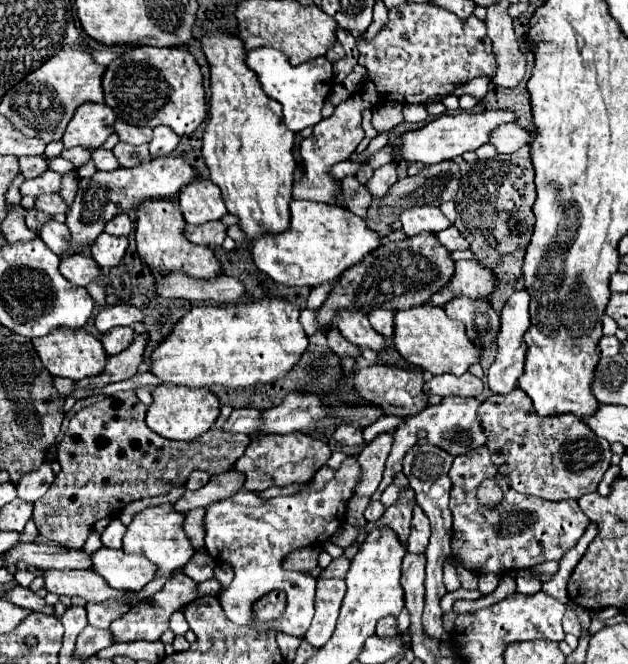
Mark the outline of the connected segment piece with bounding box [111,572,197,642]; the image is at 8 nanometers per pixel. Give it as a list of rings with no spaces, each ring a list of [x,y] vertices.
[[[183,572],[175,574],[171,580],[165,582],[165,586],[153,594],[153,602],[145,602],[139,606],[133,606],[123,618],[119,618],[117,622],[113,622],[111,630],[117,642],[129,642],[129,640],[159,640],[159,636],[169,628],[169,616],[175,610],[181,610],[185,604],[193,602],[197,598],[197,582],[191,580],[189,576],[185,576]]]

